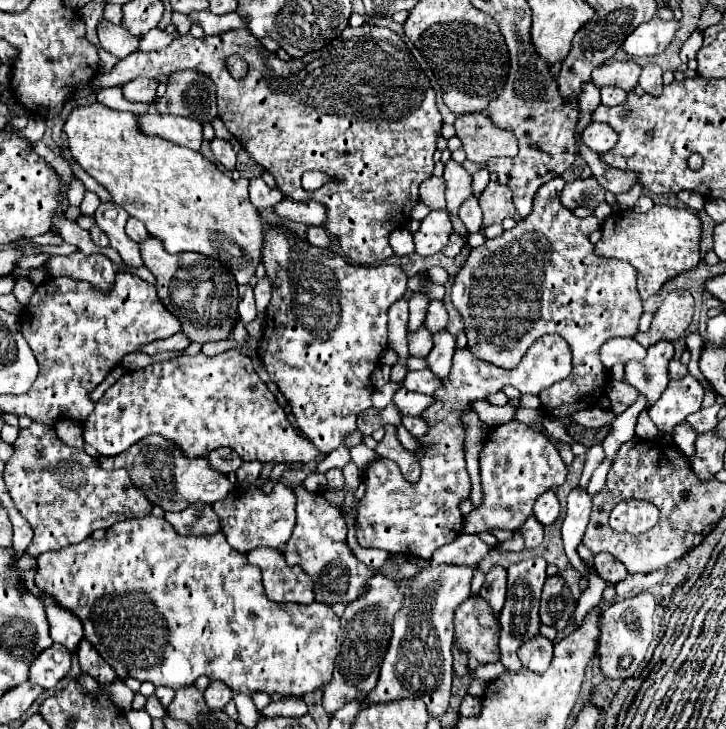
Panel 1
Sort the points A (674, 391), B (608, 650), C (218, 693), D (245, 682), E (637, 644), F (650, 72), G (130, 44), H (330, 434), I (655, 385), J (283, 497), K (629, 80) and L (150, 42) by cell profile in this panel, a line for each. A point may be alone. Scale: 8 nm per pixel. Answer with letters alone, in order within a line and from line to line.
A
B E
C
D
F
G
H
I
J
K
L

